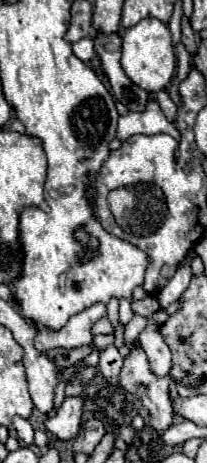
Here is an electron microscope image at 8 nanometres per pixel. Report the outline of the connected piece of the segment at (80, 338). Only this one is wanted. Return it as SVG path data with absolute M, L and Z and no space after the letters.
M97 303L97 305L91 305L89 309L73 315L61 331L47 331L47 329L37 331L37 349L47 351L53 347L73 349L73 347L81 347L81 345L91 345L91 327L103 315L107 315L107 309L105 309L105 305Z

